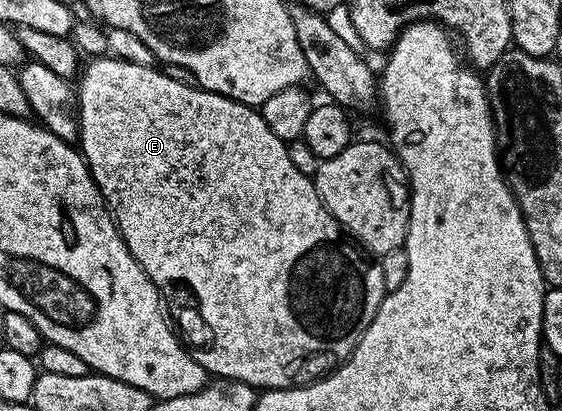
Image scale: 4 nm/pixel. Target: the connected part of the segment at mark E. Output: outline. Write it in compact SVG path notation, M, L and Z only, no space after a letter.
M113 55L94 56L85 62L75 85L79 152L113 215L113 222L121 232L125 246L155 283L155 287L162 291L168 291L172 285L186 285L189 288L197 304L197 313L209 328L209 338L198 349L192 350L193 358L205 368L206 374L226 381L242 381L258 391L296 389L299 385L308 385L310 381L324 377L348 359L371 319L375 319L375 311L379 311L387 292L380 260L374 259L346 236L341 224L319 199L312 180L303 175L295 163L291 163L288 144L267 127L260 112L254 106L227 99L197 85L185 86L171 79L161 67L156 69L153 65L124 61Z

